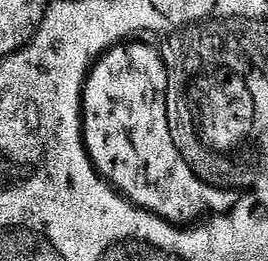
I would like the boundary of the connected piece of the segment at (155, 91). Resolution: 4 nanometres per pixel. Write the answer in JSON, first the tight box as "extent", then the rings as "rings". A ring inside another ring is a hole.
{"extent":[82,44,232,224],"rings":[[[119,44],[107,51],[96,62],[91,69],[85,87],[82,91],[82,142],[86,145],[86,151],[90,153],[90,161],[93,162],[95,170],[110,183],[113,189],[117,190],[123,198],[134,203],[139,210],[147,210],[149,214],[155,214],[157,218],[163,218],[165,222],[175,224],[194,224],[207,216],[217,216],[226,214],[232,205],[232,194],[229,190],[222,190],[218,186],[209,186],[206,182],[201,182],[192,172],[192,168],[180,156],[176,144],[172,140],[172,132],[168,128],[168,108],[166,107],[166,89],[168,88],[168,72],[166,63],[157,49],[142,44]]]}

